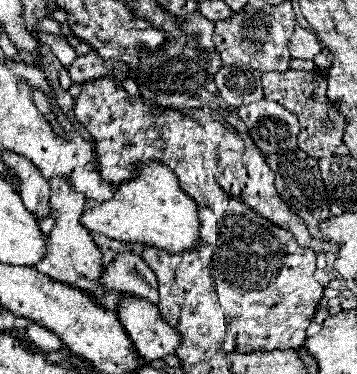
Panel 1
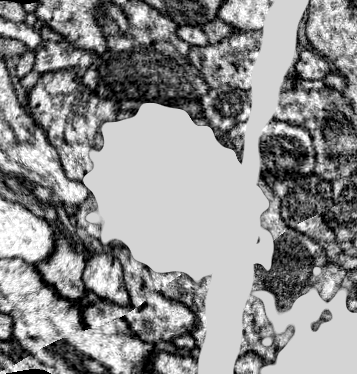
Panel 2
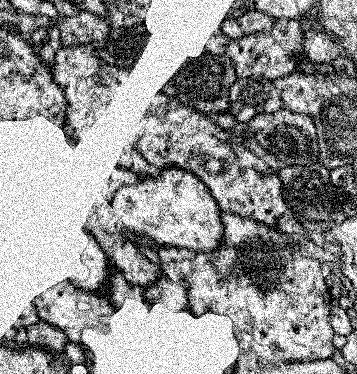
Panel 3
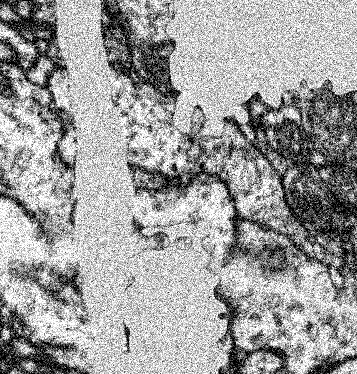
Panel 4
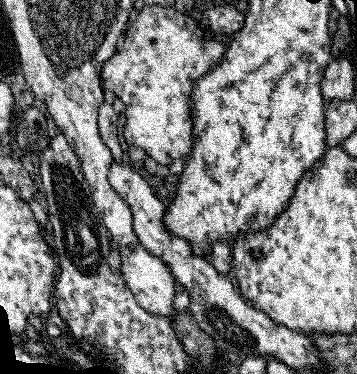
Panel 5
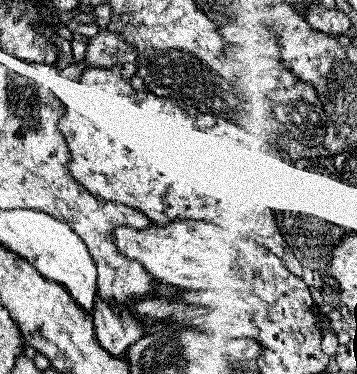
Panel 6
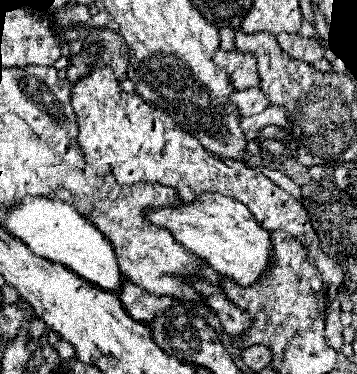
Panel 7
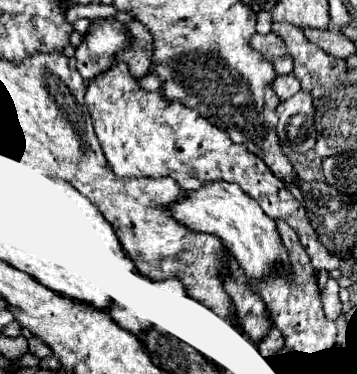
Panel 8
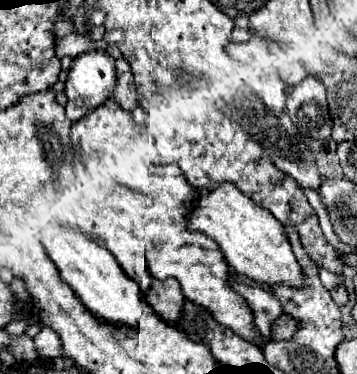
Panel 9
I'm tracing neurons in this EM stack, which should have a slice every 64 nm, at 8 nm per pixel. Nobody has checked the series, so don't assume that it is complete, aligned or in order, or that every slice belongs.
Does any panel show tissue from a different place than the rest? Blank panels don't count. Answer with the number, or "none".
5

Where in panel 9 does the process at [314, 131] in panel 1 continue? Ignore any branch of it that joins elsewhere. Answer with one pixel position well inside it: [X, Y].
[355, 89]

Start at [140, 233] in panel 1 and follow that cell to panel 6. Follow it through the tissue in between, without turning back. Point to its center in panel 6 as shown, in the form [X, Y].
[195, 254]

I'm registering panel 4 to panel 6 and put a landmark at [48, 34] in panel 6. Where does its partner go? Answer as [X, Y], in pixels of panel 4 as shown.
[10, 35]

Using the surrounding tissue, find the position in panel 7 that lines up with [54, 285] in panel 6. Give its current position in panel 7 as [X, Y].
[62, 271]

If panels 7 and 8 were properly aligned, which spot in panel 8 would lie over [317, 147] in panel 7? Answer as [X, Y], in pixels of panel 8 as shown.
[330, 139]

